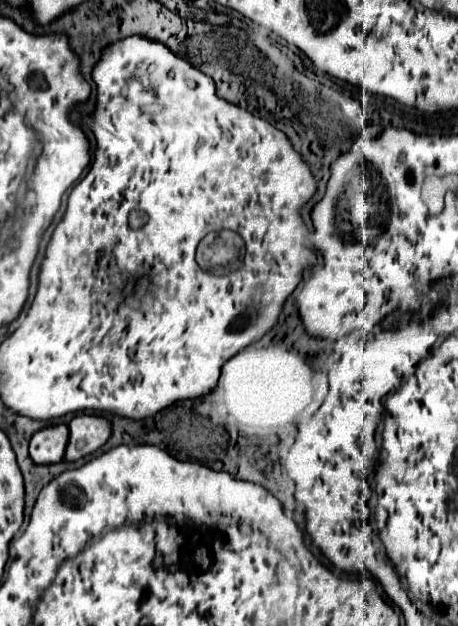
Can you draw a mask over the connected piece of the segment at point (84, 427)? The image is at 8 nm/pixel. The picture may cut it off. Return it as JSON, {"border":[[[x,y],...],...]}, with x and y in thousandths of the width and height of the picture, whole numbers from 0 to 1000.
{"border":[[[172,660],[151,676],[151,708],[142,733],[164,736],[212,720],[242,695],[242,673],[221,663]]]}

